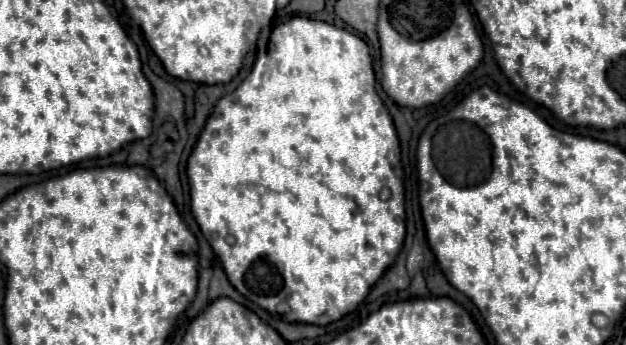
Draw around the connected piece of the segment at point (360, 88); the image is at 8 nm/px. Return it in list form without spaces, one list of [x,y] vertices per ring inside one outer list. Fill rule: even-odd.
[[[296,16],[276,25],[270,35],[266,50],[257,52],[249,75],[238,86],[236,92],[218,100],[206,126],[196,142],[194,152],[188,158],[188,180],[192,194],[192,214],[212,246],[214,254],[222,262],[222,268],[230,280],[230,284],[250,302],[268,310],[270,314],[280,316],[288,322],[302,324],[318,324],[326,326],[334,320],[340,320],[344,314],[352,312],[370,292],[370,288],[378,282],[378,278],[394,264],[400,248],[402,248],[402,218],[404,204],[402,198],[396,198],[396,188],[402,182],[402,166],[400,166],[400,146],[394,122],[384,108],[380,96],[376,94],[376,78],[372,70],[372,58],[368,54],[366,42],[344,28],[330,26],[320,20],[308,20]],[[388,186],[392,190],[390,200],[380,200],[380,190]]]

